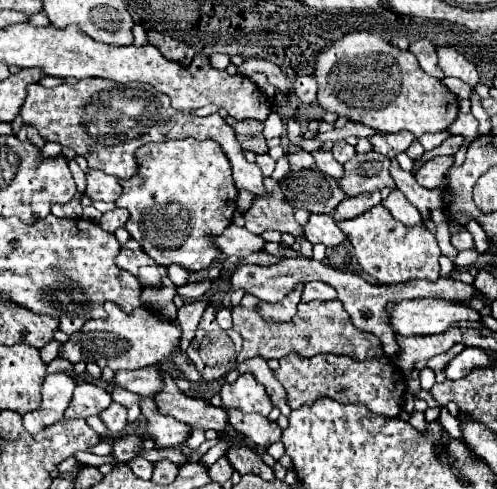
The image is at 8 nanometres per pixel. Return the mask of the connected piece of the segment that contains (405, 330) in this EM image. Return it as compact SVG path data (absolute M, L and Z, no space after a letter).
M443 298L403 300L393 308L389 316L395 334L401 336L441 334L455 322L477 322L477 320L481 320L481 316L471 306L465 306L459 300L443 300Z

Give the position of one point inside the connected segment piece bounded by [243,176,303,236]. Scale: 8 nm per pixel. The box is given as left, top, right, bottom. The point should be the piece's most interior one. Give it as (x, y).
(270, 211)

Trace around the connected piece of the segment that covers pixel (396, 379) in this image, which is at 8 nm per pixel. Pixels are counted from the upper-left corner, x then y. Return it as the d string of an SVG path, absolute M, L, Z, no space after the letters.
M291 354L281 358L281 366L275 370L275 378L283 384L287 392L287 404L295 410L299 406L311 406L319 398L331 398L339 404L361 404L375 414L399 416L403 410L403 394L407 392L407 382L403 372L393 364L393 360L363 360L357 362L351 356L317 354L311 358Z

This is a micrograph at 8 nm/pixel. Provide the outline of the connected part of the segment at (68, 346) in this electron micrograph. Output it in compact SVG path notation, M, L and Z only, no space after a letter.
M107 302L105 306L107 316L99 320L87 320L81 330L73 332L67 342L61 344L59 358L65 358L73 364L77 362L97 362L99 368L111 368L111 370L137 370L149 364L159 364L169 358L171 352L179 348L181 328L163 322L161 318L155 318L145 308L137 308L131 314L123 312L119 304Z

